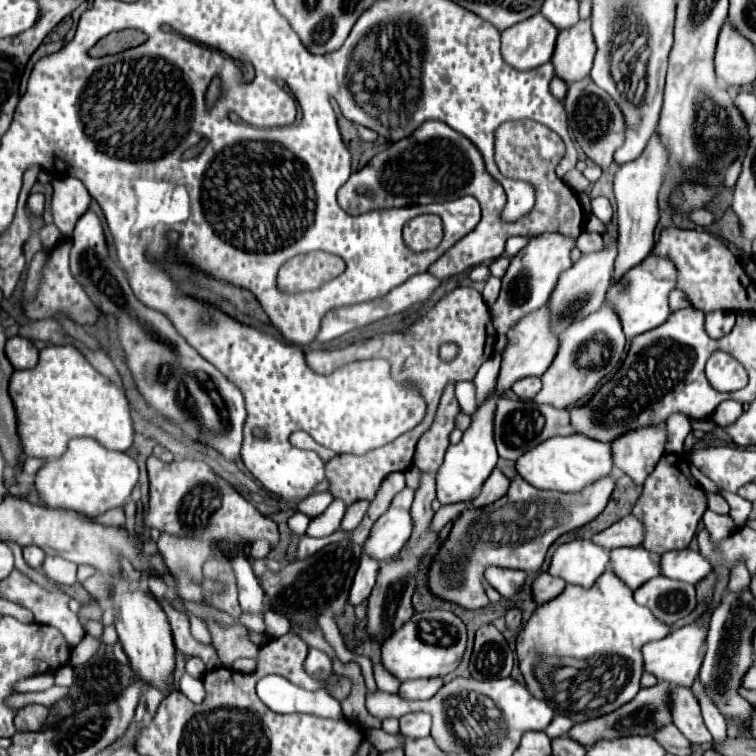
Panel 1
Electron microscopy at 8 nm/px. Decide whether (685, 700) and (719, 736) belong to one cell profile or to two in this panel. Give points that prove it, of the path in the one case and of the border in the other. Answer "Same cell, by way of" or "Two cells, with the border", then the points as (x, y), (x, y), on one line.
Two cells, with the border (691, 688), (692, 692), (698, 697), (706, 728), (710, 731), (714, 744)

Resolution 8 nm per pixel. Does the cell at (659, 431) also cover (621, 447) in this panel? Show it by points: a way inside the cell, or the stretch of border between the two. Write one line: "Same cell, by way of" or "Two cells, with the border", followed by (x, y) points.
Same cell, by way of (631, 439)

